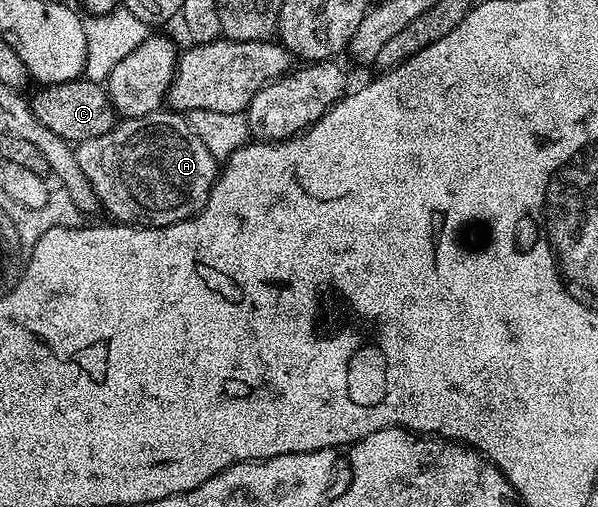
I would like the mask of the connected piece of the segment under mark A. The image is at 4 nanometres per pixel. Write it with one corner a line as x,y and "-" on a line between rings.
172,109
147,113
147,117
118,122
103,137
91,137
76,144
75,154
83,176
90,183
98,204
110,211
118,223
134,227
166,227
190,219
205,208
213,182
219,174
218,160
211,157
207,145
199,141
193,123

